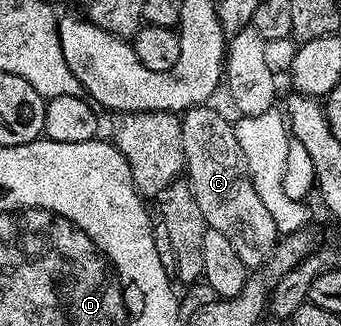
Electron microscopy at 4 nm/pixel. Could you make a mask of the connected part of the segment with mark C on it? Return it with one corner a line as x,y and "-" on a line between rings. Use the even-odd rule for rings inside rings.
205,104
183,111
180,127
186,181
190,184
194,200
198,200
198,208
208,229
222,232
222,236
230,240
244,266
259,268
265,265
276,247
278,231
270,211
263,206
258,192
254,192
254,184
246,168
246,156
242,156
238,136
234,136
232,131
233,123
227,122
212,104

